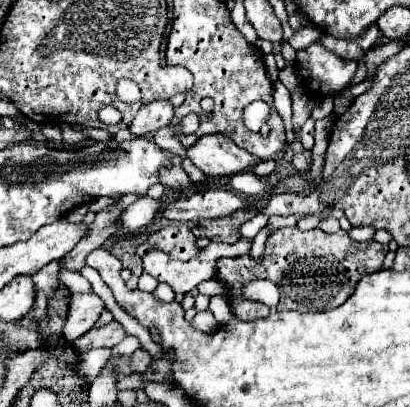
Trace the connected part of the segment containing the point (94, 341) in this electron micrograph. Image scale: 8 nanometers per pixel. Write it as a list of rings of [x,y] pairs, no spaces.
[[[113,321],[101,329],[95,329],[95,327],[89,329],[83,337],[75,339],[71,345],[77,353],[83,353],[83,351],[93,349],[93,347],[115,347],[125,339],[125,336],[123,327]]]

